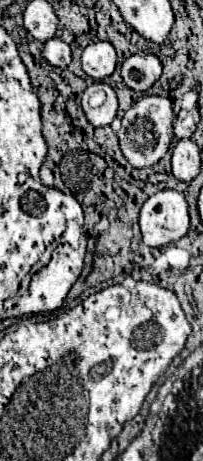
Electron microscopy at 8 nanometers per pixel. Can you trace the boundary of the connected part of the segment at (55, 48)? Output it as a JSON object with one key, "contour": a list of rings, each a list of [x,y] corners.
{"contour":[[[52,38],[44,44],[44,58],[52,64],[58,66],[62,70],[66,70],[66,66],[72,62],[72,50],[66,42],[62,42],[60,38]]]}

